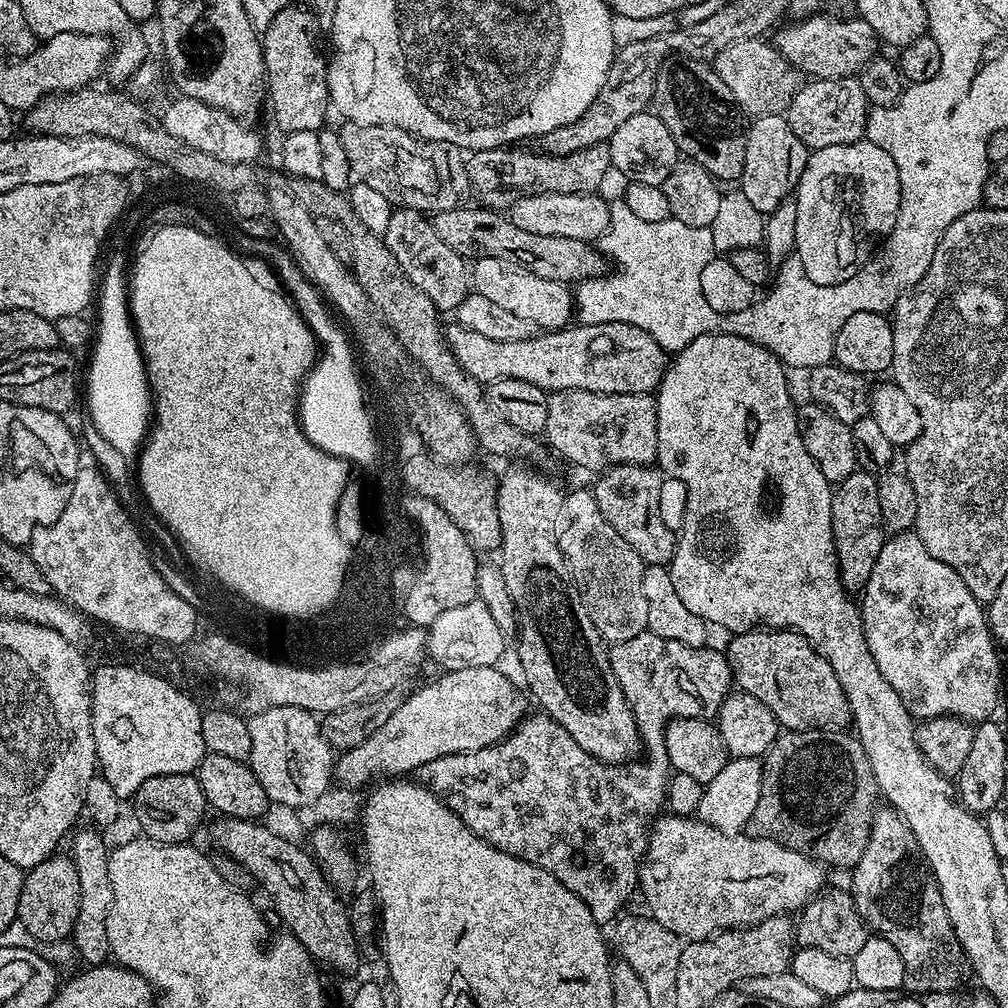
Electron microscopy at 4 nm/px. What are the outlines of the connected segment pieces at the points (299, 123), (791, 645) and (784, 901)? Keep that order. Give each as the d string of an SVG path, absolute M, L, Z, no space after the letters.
M284 8L262 34L266 104L272 107L272 120L284 134L298 130L319 132L330 113L328 60L316 45L316 13L304 8Z
M749 630L746 632L737 632L729 640L732 641L729 642L728 648L726 647L726 655L728 657L729 665L732 667L732 679L735 687L741 692L745 692L754 698L758 698L758 702L762 702L762 706L766 706L766 710L770 710L770 714L774 714L776 723L781 729L839 732L849 727L852 711L848 705L846 694L842 690L842 682L838 682L838 674L834 674L834 666L830 666L830 662L826 662L826 658L822 658L822 654L817 652L815 646L811 644L805 636L791 630Z
M664 814L648 833L648 850L640 865L638 892L644 895L652 911L649 912L651 919L691 942L706 940L725 930L746 928L772 916L797 913L825 887L823 871L825 869L809 856L773 840L723 832L699 818Z

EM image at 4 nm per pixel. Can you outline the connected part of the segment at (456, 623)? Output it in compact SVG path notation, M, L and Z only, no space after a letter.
M478 598L471 600L469 604L456 606L454 610L446 610L443 614L438 614L438 618L434 618L432 624L427 625L426 635L428 637L428 646L426 656L429 661L440 667L444 672L457 672L458 670L470 670L471 668L490 668L499 665L501 662L500 655L504 652L504 644L506 637L502 634L502 630L498 630L494 618L490 618L490 610L486 610L486 606Z

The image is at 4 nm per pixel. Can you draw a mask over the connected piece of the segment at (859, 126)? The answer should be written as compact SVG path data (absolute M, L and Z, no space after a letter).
M843 76L833 80L809 79L801 83L790 102L786 119L790 130L810 150L826 146L842 146L865 139L868 130L870 105L866 90L862 90L856 76Z

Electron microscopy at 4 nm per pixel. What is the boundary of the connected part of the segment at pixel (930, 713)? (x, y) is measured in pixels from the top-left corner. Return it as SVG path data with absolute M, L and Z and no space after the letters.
M915 531L897 532L885 539L882 554L878 554L878 562L874 562L874 570L870 574L870 582L866 582L862 599L864 599L864 604L862 600L859 610L864 618L866 646L870 646L870 654L874 654L874 662L878 662L878 670L882 678L886 678L890 686L894 686L898 698L902 698L906 710L913 718L921 721L939 716L957 716L959 720L983 722L997 715L996 707L1000 704L1000 656L996 653L997 641L990 635L990 629L986 623L985 605L976 600L974 594L970 594L970 586L962 582L962 578L953 568L946 566L946 562L938 562L938 558L934 558L934 554L930 554L930 550L922 546L922 538L917 536Z

